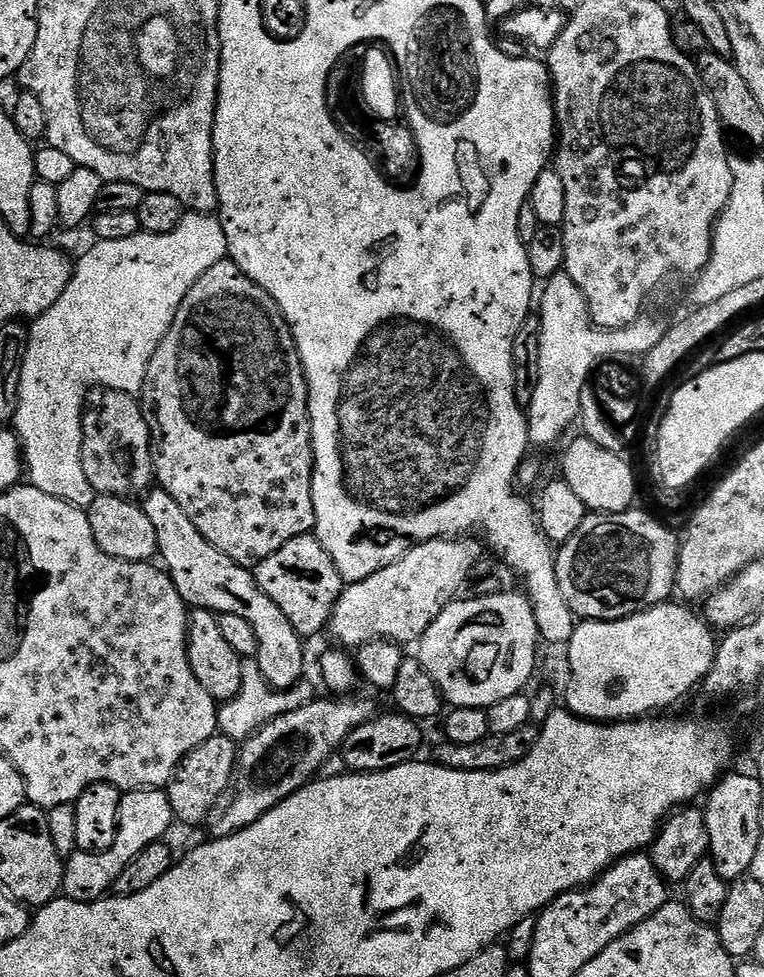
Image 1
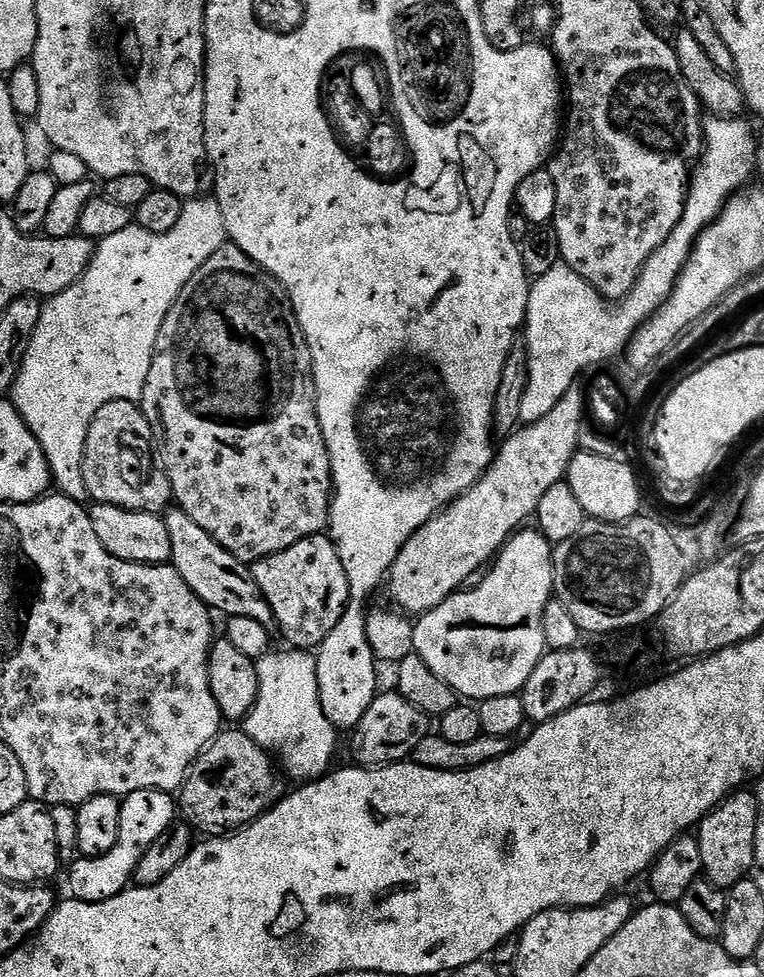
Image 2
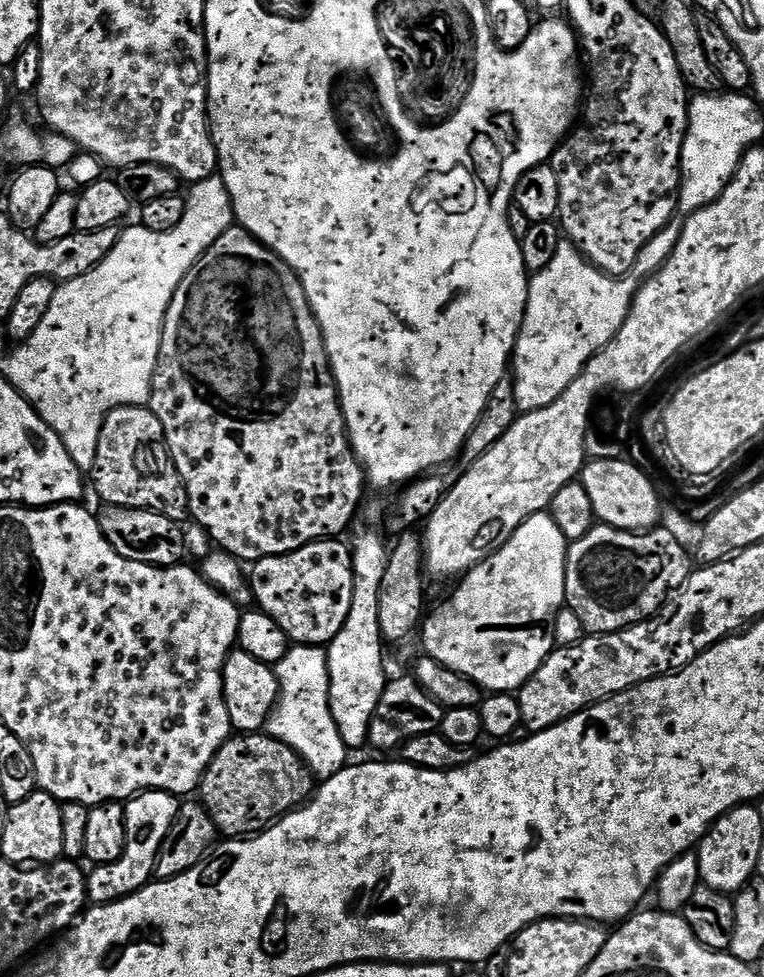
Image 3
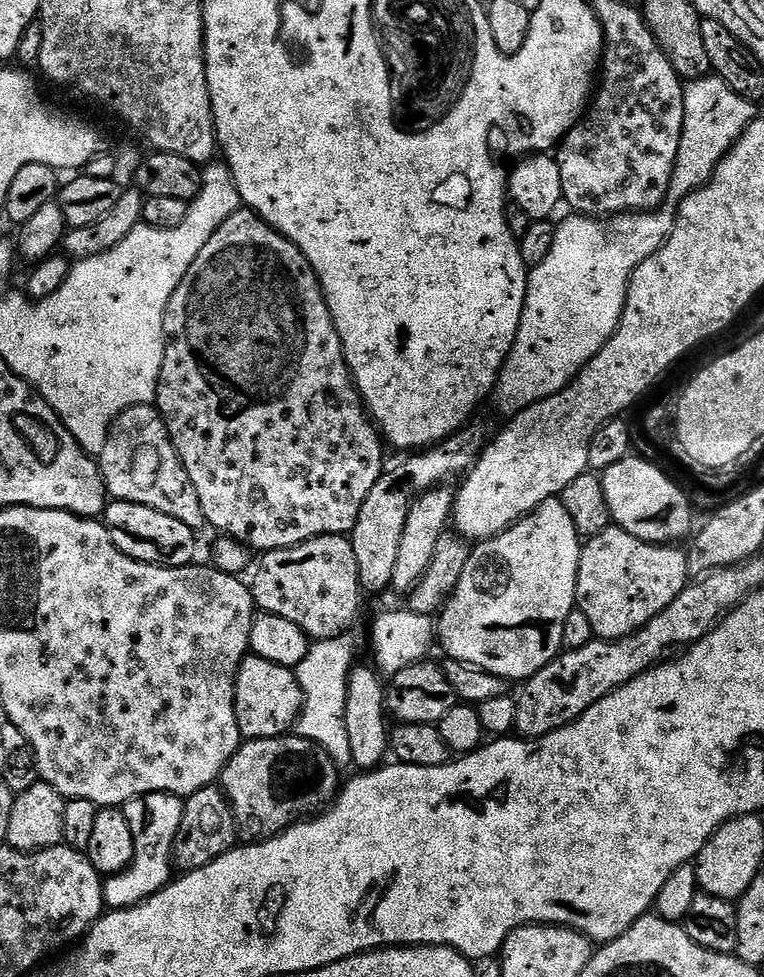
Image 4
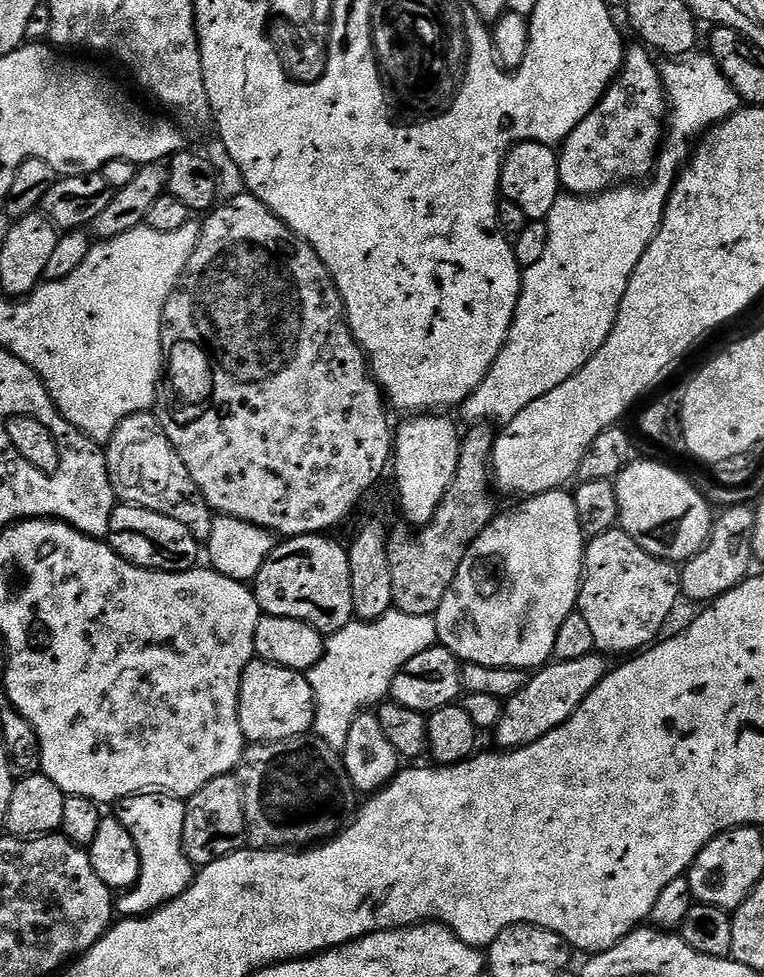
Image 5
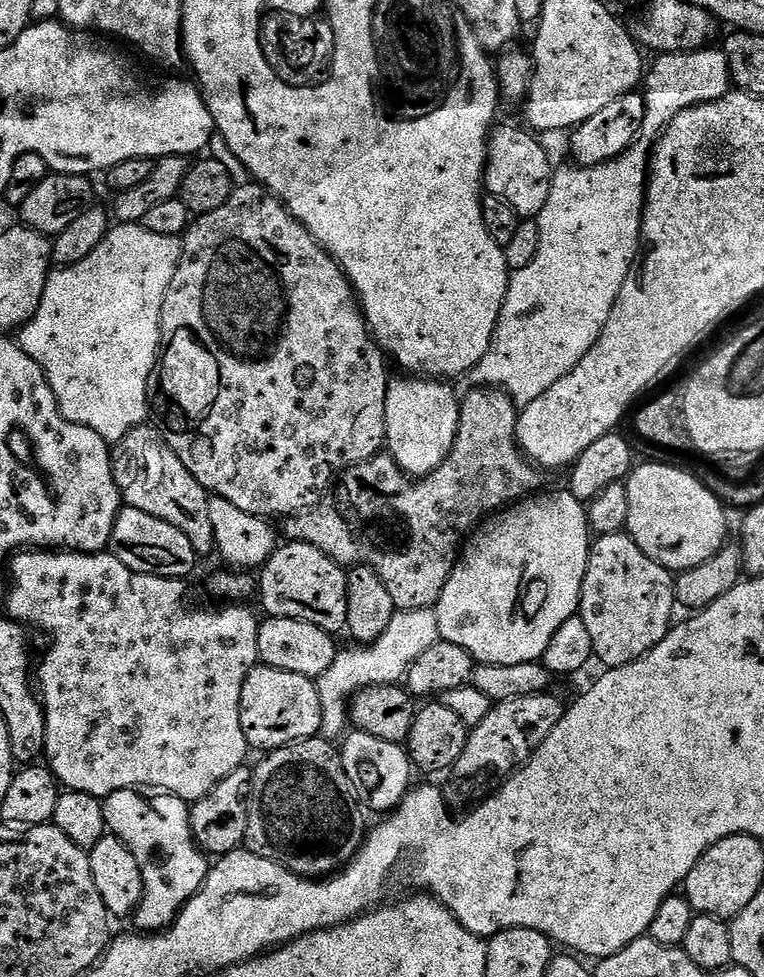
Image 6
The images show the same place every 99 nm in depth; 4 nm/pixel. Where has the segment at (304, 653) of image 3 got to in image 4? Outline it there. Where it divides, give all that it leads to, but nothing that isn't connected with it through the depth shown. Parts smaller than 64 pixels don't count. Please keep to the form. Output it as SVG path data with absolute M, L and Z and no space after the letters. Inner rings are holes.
M347 639L318 640L309 647L306 658L295 668L300 683L302 711L294 728L299 735L319 748L336 764L337 769L344 770L352 764L350 738L346 734L344 710L348 693L348 676L353 670L352 648Z

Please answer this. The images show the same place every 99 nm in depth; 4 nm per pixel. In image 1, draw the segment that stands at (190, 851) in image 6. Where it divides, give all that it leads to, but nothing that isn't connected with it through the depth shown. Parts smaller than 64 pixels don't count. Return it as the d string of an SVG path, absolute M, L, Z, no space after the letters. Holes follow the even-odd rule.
M141 788L128 790L120 797L120 821L118 822L118 838L114 838L114 846L105 852L78 852L67 857L64 865L63 895L69 900L86 902L101 899L112 892L114 882L130 862L146 850L146 846L163 841L168 827L174 824L172 807L168 801L167 791L158 788Z

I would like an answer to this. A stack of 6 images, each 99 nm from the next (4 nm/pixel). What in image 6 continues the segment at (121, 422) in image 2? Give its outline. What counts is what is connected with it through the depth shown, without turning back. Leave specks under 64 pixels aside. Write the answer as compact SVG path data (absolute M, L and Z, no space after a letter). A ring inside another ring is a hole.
M148 427L130 430L130 434L112 448L112 469L123 503L142 510L142 514L154 514L154 518L162 518L162 522L170 522L170 526L178 526L178 530L190 538L197 557L213 555L216 539L210 522L210 493L182 466L182 458L165 442L164 432L159 427Z

